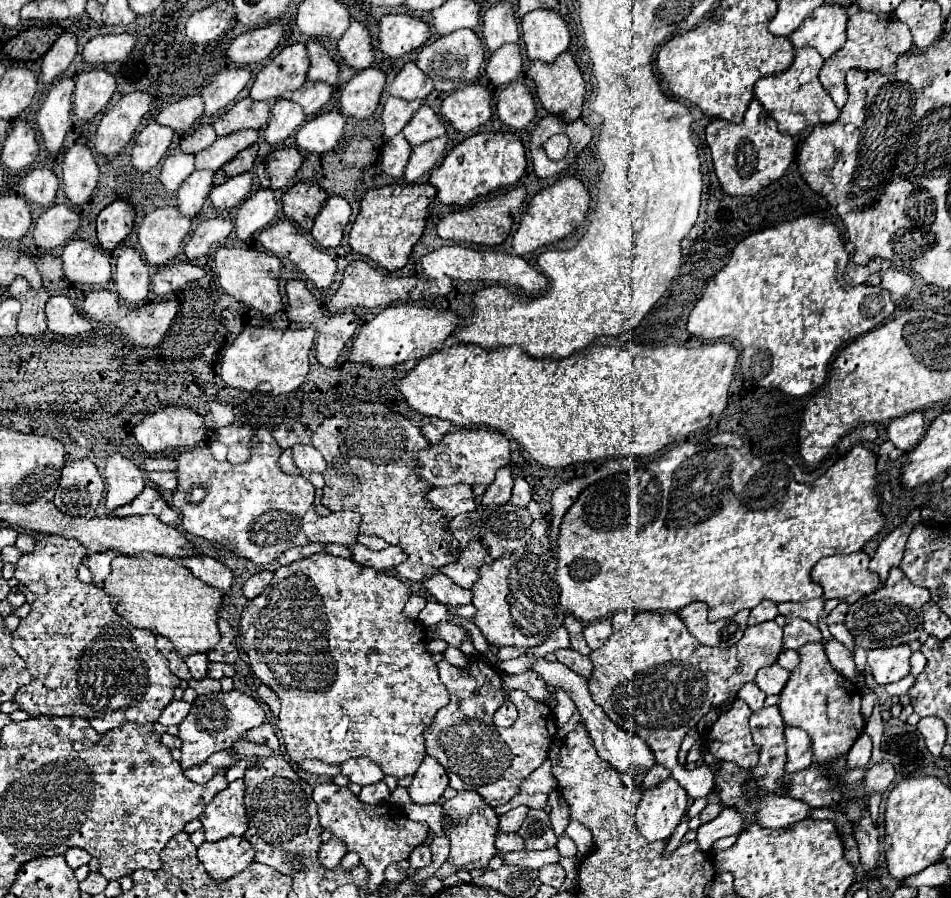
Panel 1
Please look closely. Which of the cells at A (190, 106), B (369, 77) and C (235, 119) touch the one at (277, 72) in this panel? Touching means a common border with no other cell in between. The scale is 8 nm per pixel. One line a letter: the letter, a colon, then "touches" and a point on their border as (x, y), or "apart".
A: apart
B: apart
C: touches (258, 99)

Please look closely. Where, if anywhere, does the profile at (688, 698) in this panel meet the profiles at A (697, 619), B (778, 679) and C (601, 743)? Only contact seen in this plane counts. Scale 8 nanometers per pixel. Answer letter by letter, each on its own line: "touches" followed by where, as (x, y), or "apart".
A: touches (704, 643)
B: touches (763, 667)
C: touches (618, 725)

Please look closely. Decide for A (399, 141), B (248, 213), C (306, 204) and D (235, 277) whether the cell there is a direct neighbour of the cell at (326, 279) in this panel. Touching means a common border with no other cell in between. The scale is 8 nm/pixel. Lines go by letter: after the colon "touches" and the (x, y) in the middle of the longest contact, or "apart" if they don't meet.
A: apart
B: touches (263, 230)
C: touches (294, 222)
D: touches (270, 252)

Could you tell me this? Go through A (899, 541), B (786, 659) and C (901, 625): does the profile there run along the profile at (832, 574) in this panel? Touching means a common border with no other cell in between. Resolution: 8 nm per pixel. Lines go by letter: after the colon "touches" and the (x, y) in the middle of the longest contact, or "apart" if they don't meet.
A: touches (874, 572)
B: apart
C: touches (871, 592)

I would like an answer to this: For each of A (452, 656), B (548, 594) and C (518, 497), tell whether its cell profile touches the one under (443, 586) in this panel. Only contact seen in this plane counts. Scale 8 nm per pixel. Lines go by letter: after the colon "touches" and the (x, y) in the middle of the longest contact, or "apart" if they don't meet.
A: apart
B: touches (471, 595)
C: apart

